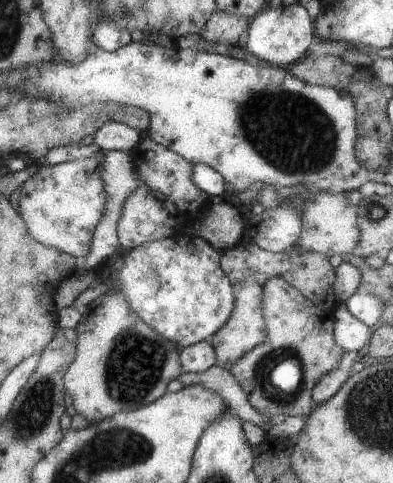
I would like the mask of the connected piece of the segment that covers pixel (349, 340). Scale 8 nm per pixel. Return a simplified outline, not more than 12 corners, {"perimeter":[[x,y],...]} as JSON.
{"perimeter":[[343,303],[330,315],[334,340],[356,352],[368,343],[373,328],[352,316]]}

